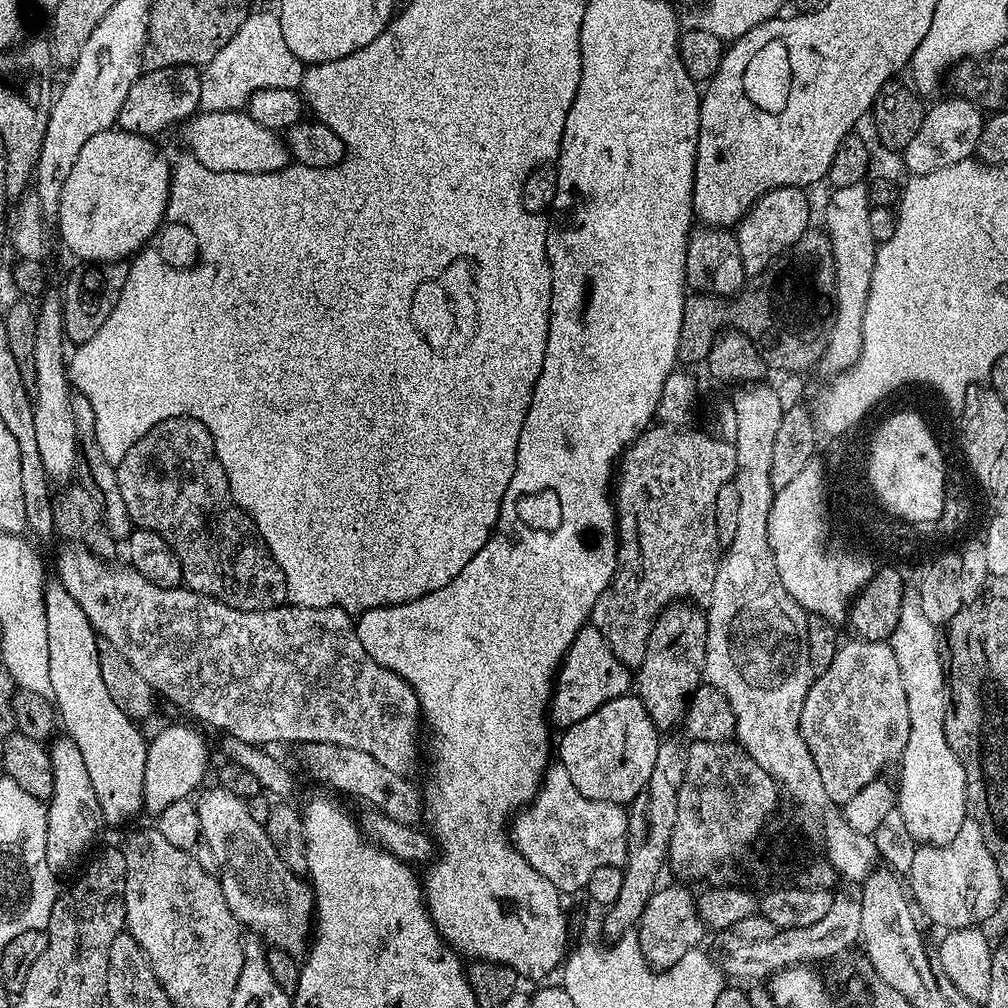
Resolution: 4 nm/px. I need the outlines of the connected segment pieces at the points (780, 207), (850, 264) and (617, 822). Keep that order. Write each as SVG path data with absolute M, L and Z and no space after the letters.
M772 188L747 214L741 218L739 224L735 225L734 238L738 242L738 254L742 254L742 266L745 277L757 276L766 265L771 264L776 257L781 256L791 244L798 242L805 232L809 231L808 224L808 195L802 188Z
M868 184L842 186L831 194L833 196L824 208L823 227L832 242L832 257L836 263L836 318L824 351L822 368L828 374L839 374L855 364L862 350L862 322L878 245L870 234L870 210L873 207L868 200Z
M556 762L549 765L544 774L544 781L536 791L531 804L515 813L510 820L511 843L523 854L534 870L549 880L561 894L587 889L590 874L598 870L598 866L623 865L627 858L627 826L628 815L621 804L590 800L578 793L578 788L571 781L566 768Z

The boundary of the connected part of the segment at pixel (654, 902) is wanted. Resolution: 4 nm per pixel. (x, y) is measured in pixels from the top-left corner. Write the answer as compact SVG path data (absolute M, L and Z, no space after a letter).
M683 885L659 887L654 891L636 928L636 935L639 938L639 946L642 950L643 957L646 958L653 971L664 971L672 969L675 963L688 954L690 950L699 947L702 944L706 929L697 912L695 895L682 888Z

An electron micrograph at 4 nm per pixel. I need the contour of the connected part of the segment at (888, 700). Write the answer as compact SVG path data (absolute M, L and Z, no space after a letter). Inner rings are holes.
M852 638L852 641L841 643L840 648L834 654L834 662L830 662L830 666L826 669L826 671L819 673L813 679L812 685L810 686L810 690L806 694L806 698L802 702L802 718L800 719L800 733L802 734L802 738L806 742L806 746L814 760L818 760L818 762L814 762L817 766L822 766L822 770L828 770L828 776L834 776L834 780L844 780L846 782L846 786L844 788L840 788L840 792L834 792L834 794L840 794L840 796L845 796L847 800L850 798L854 798L854 794L858 794L858 790L862 790L862 786L866 786L870 782L874 782L875 780L881 779L884 767L887 766L888 763L899 761L901 754L904 752L904 747L906 746L906 742L908 741L908 735L910 734L910 710L906 710L906 686L902 686L902 670L898 670L898 658L894 658L894 650L892 649L891 643L882 642L882 641L866 641L859 638Z

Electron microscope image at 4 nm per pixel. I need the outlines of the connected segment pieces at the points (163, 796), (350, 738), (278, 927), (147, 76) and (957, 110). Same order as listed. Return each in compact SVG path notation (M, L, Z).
M184 724L166 725L156 737L148 740L146 778L142 778L143 811L158 814L166 810L170 802L189 799L201 787L199 784L203 782L207 768L208 744L204 741L203 734Z
M68 542L63 545L65 548L56 556L55 579L60 581L66 590L70 590L70 598L82 606L82 614L92 624L95 630L103 639L108 640L146 678L146 682L152 691L162 694L168 700L173 700L184 712L193 712L200 720L205 720L212 728L221 728L221 733L238 738L247 744L257 746L272 746L268 744L292 744L299 746L306 742L330 742L334 746L350 746L350 750L366 750L376 761L382 762L382 766L388 767L401 774L411 773L412 763L416 760L416 735L422 732L422 717L420 714L420 703L416 692L398 674L394 674L386 666L374 662L370 654L366 654L366 646L356 633L356 626L353 617L341 608L311 608L310 606L298 606L291 602L285 602L270 610L258 610L257 612L243 612L237 608L226 606L209 596L202 596L199 592L192 591L187 586L179 588L159 588L154 582L146 582L138 570L134 570L127 563L108 564L107 559L95 556L82 544Z
M213 786L209 792L203 792L199 793L196 800L196 809L200 819L200 835L202 842L206 846L210 846L211 853L214 854L218 879L226 894L226 902L230 906L230 910L245 929L256 933L271 947L281 948L293 954L300 954L300 951L303 953L309 947L308 935L311 932L313 935L314 913L317 911L316 897L311 883L307 879L294 878L293 873L289 872L282 862L282 858L276 856L270 838L264 833L264 825L254 822L254 818L250 818L250 810L245 797L230 794L230 790L219 786Z
M171 64L165 68L152 66L149 69L149 72L148 69L141 71L126 95L119 114L118 128L121 132L156 138L159 132L166 131L171 124L179 125L188 117L196 115L202 94L201 69L191 64Z
M959 94L953 97L953 100L940 100L925 111L918 134L914 134L914 138L910 138L910 142L902 149L904 164L912 176L942 170L942 166L954 166L954 162L969 159L979 149L985 113L974 101L966 100Z

